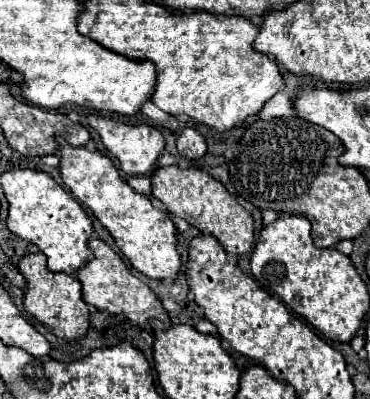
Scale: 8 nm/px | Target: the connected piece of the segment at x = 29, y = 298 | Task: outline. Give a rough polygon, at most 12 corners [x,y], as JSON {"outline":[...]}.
{"outline":[[24,255],[24,311],[70,343],[90,327],[78,279]]}

